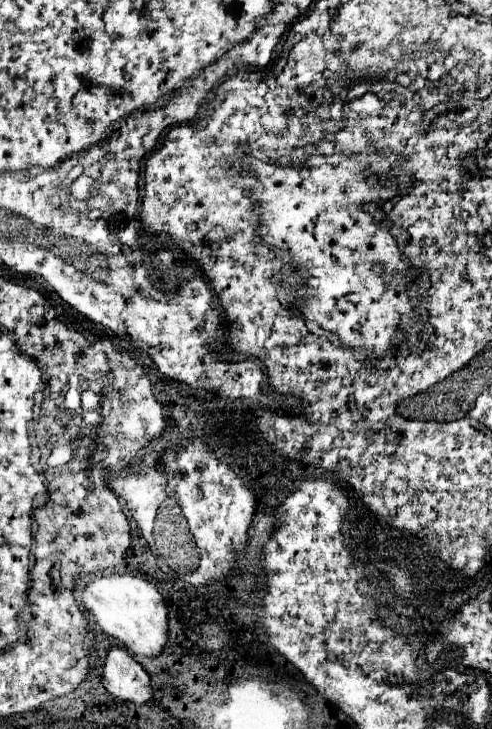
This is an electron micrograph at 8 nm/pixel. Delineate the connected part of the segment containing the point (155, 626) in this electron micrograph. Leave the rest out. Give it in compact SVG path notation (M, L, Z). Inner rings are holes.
M126 573L90 575L90 579L78 587L78 595L98 627L106 635L124 643L130 651L150 657L166 643L166 603L152 583Z

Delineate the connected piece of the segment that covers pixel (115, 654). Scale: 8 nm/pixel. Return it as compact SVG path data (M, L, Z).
M108 645L102 667L102 685L108 689L108 693L124 701L146 703L152 699L148 679L148 673L126 649L118 645Z

